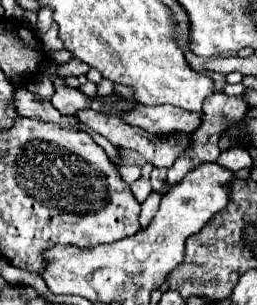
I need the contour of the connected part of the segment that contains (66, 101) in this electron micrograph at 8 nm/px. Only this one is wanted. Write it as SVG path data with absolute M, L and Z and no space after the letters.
M50 75L52 83L54 83L54 97L52 97L52 105L62 113L62 115L74 115L82 109L90 109L92 97L84 95L80 89L72 89L68 85L64 85L64 77L62 75Z

